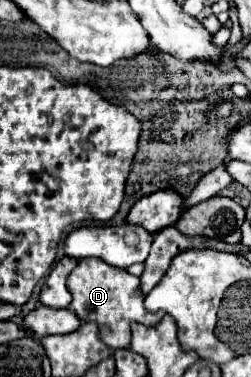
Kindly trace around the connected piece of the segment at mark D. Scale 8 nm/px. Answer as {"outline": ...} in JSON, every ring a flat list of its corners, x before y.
{"outline":[[80,260,74,272,68,276,68,288,72,294,70,310,82,322,98,324,98,338,112,350,128,348,130,344,130,322,140,322,144,326,156,326,162,320,162,312,148,312,144,308,144,296,140,292,140,278,128,274,122,268,110,268,102,260]]}

